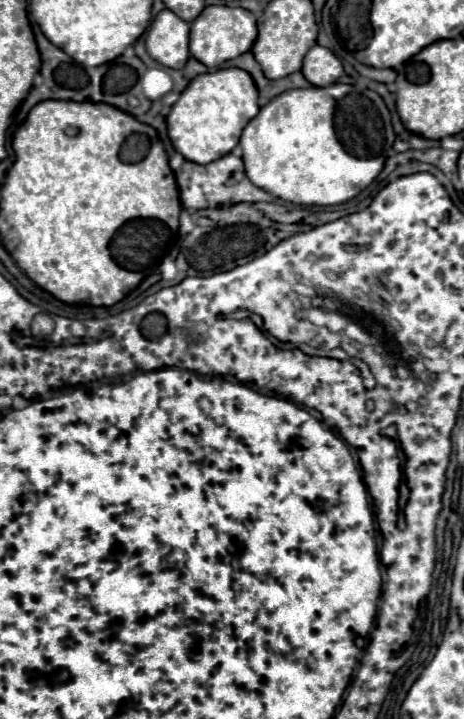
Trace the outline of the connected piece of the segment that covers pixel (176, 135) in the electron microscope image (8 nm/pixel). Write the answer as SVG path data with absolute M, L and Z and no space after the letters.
M231 67L203 73L187 85L179 101L171 107L167 115L169 139L187 161L207 165L231 153L231 149L239 143L241 131L257 115L257 111L257 87L247 71Z

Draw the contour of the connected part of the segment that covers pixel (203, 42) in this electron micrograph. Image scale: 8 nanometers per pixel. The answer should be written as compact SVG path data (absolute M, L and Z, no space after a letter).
M209 5L191 23L189 51L197 61L213 69L223 61L229 61L247 53L253 47L255 39L257 39L257 21L251 11L241 7L227 7L227 5Z

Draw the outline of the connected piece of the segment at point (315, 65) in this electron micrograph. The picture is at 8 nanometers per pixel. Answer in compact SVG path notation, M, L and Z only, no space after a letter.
M313 45L313 49L309 49L309 53L305 55L301 71L311 85L327 87L343 75L343 65L329 49Z

